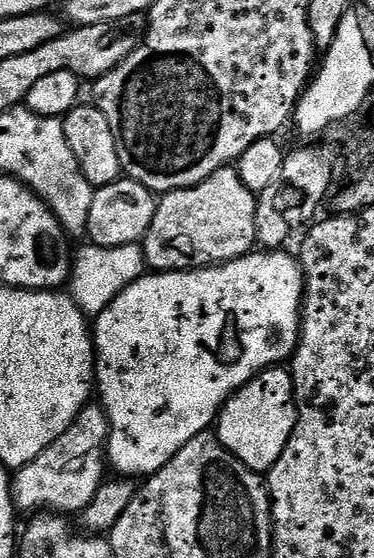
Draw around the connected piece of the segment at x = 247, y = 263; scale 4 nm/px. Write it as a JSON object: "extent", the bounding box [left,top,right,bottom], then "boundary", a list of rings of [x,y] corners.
{"extent":[93,249,303,477],"boundary":[[[259,249],[240,259],[218,265],[199,265],[189,271],[160,271],[145,273],[116,297],[94,320],[93,338],[95,340],[95,378],[94,386],[100,395],[102,406],[107,412],[107,423],[111,434],[107,437],[107,458],[110,466],[115,466],[120,476],[150,477],[160,471],[186,443],[193,441],[202,431],[208,430],[218,420],[219,412],[228,399],[240,391],[248,381],[260,375],[269,367],[286,364],[299,345],[299,329],[303,314],[303,268],[294,254],[286,255],[283,249]]]}

